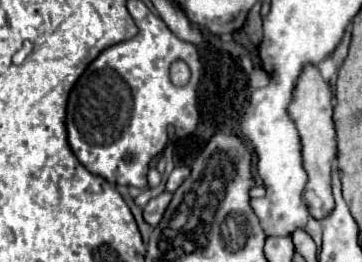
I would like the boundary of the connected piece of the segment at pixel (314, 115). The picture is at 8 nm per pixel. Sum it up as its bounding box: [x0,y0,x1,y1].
[289,65,337,219]

